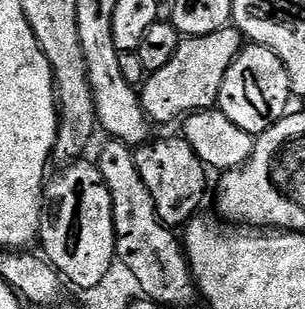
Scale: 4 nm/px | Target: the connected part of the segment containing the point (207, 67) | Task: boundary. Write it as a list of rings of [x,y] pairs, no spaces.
[[[234,27],[213,31],[213,35],[182,38],[177,47],[177,55],[173,55],[173,59],[169,59],[165,67],[144,80],[141,86],[144,113],[152,122],[171,121],[174,117],[182,118],[186,114],[197,113],[200,109],[216,108],[225,71],[229,71],[244,48],[245,38]]]

